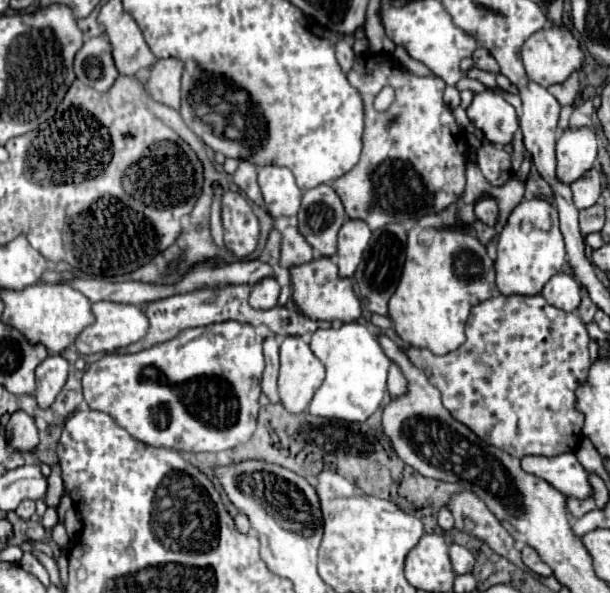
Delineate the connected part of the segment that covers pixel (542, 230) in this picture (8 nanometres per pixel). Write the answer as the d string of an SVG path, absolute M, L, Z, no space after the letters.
M523 199L509 215L503 231L497 235L497 287L503 295L537 295L545 283L563 269L567 251L559 231L555 205L547 199Z

